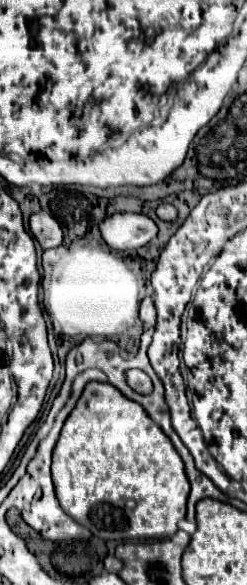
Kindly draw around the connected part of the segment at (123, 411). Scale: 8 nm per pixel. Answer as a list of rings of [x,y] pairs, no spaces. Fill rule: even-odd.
[[[90,381],[84,387],[76,407],[64,421],[60,439],[52,453],[52,481],[64,513],[104,541],[164,539],[174,535],[178,529],[176,523],[186,515],[186,499],[190,491],[182,459],[172,441],[150,421],[142,405],[124,397],[110,383],[100,381]],[[128,499],[136,501],[136,507],[130,511],[126,509]]]

